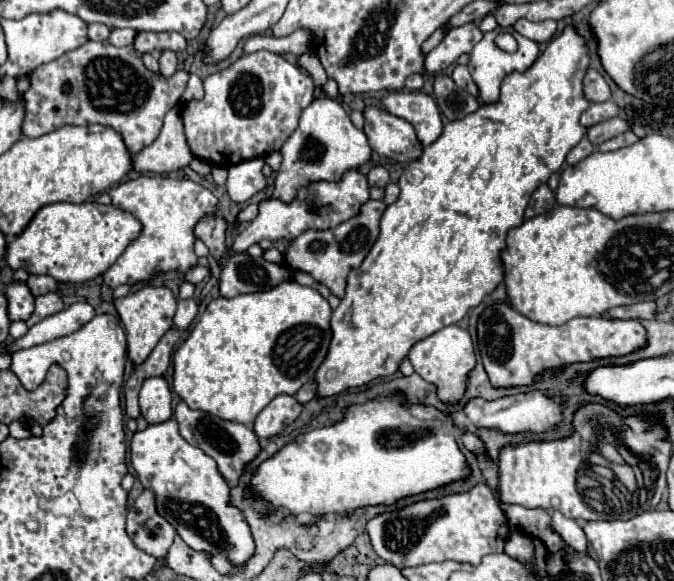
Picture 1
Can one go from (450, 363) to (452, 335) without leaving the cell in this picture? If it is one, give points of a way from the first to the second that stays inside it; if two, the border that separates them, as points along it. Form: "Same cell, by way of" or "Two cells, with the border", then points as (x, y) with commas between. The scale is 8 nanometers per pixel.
Same cell, by way of (450, 348)

